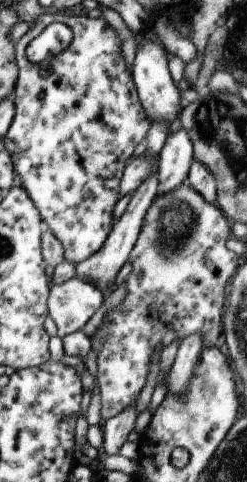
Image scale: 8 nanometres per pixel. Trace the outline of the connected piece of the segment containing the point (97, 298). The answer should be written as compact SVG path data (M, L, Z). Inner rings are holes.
M77 276L60 285L52 282L47 299L48 315L56 322L57 336L63 338L81 331L104 301L95 285Z

